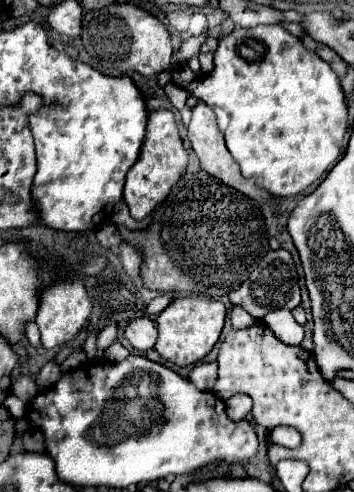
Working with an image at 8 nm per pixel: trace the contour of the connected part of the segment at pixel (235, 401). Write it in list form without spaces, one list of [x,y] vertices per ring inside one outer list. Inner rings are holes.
[[[236,394],[226,400],[226,410],[232,420],[242,420],[252,412],[252,398],[244,394]]]

